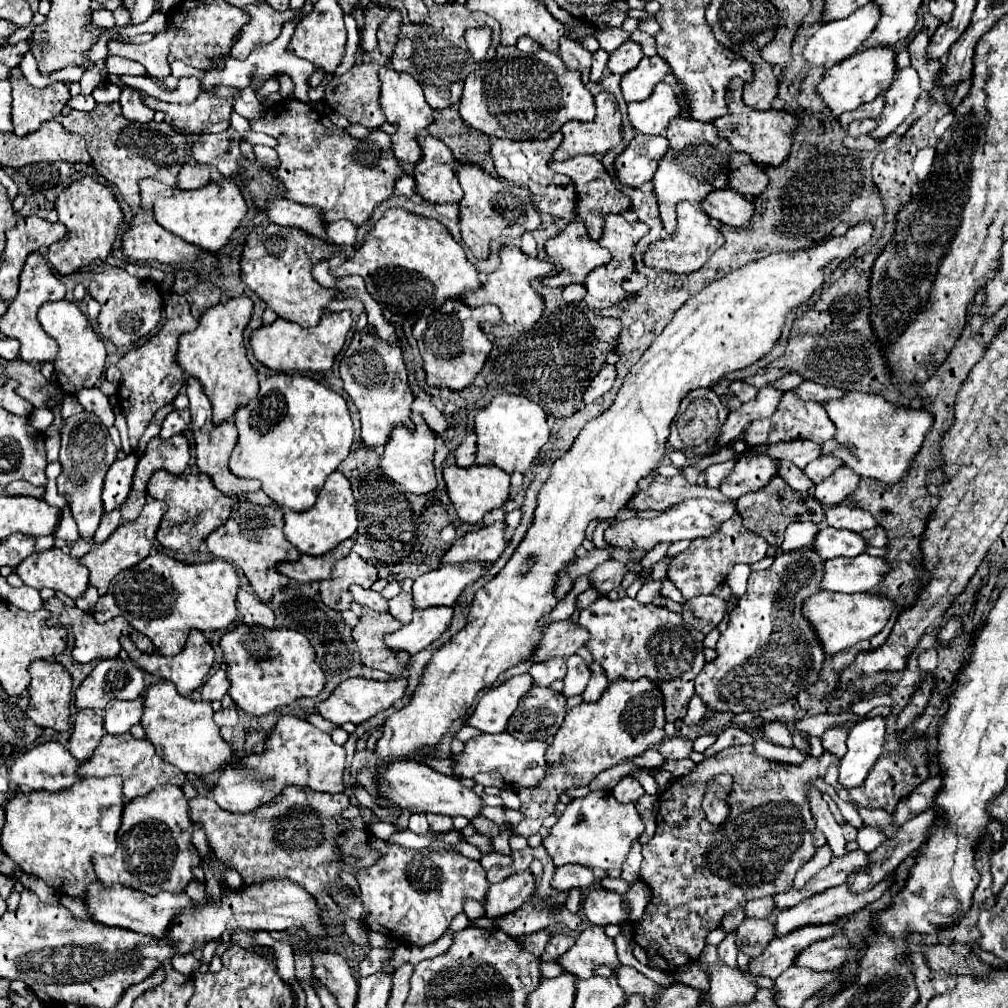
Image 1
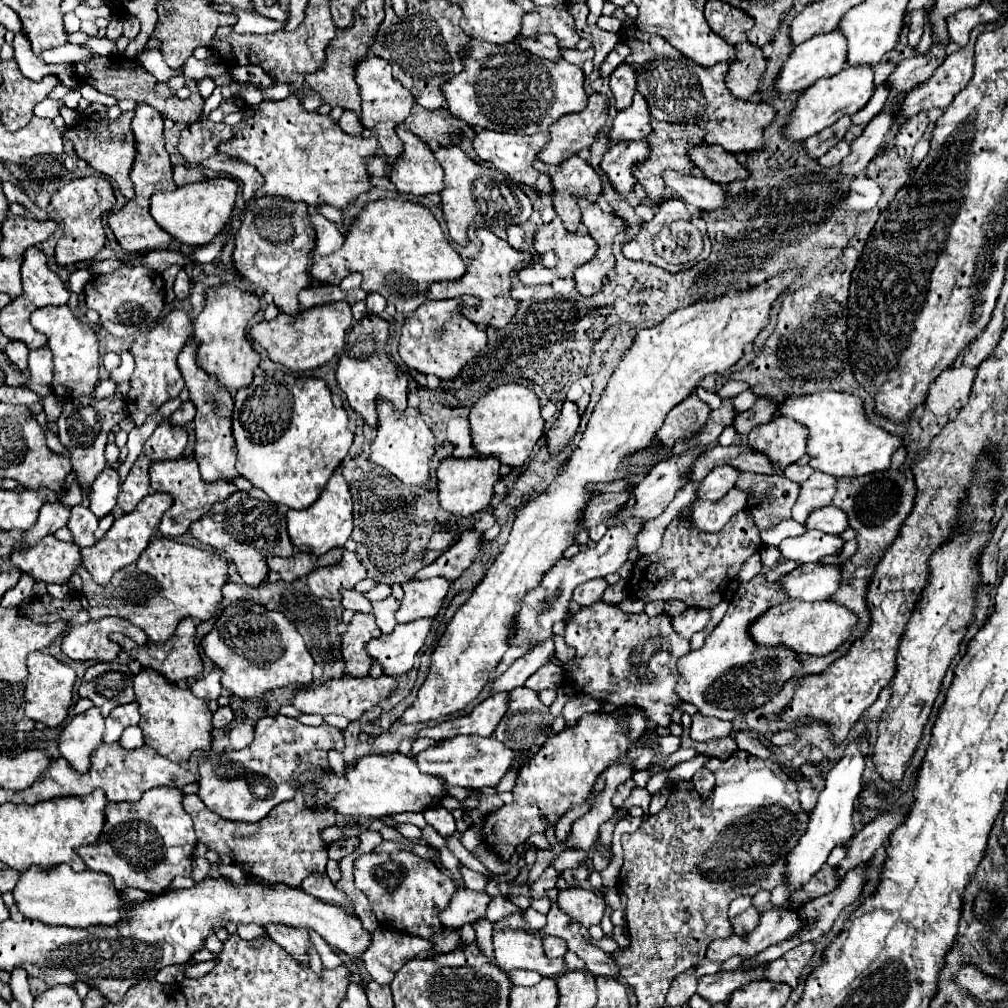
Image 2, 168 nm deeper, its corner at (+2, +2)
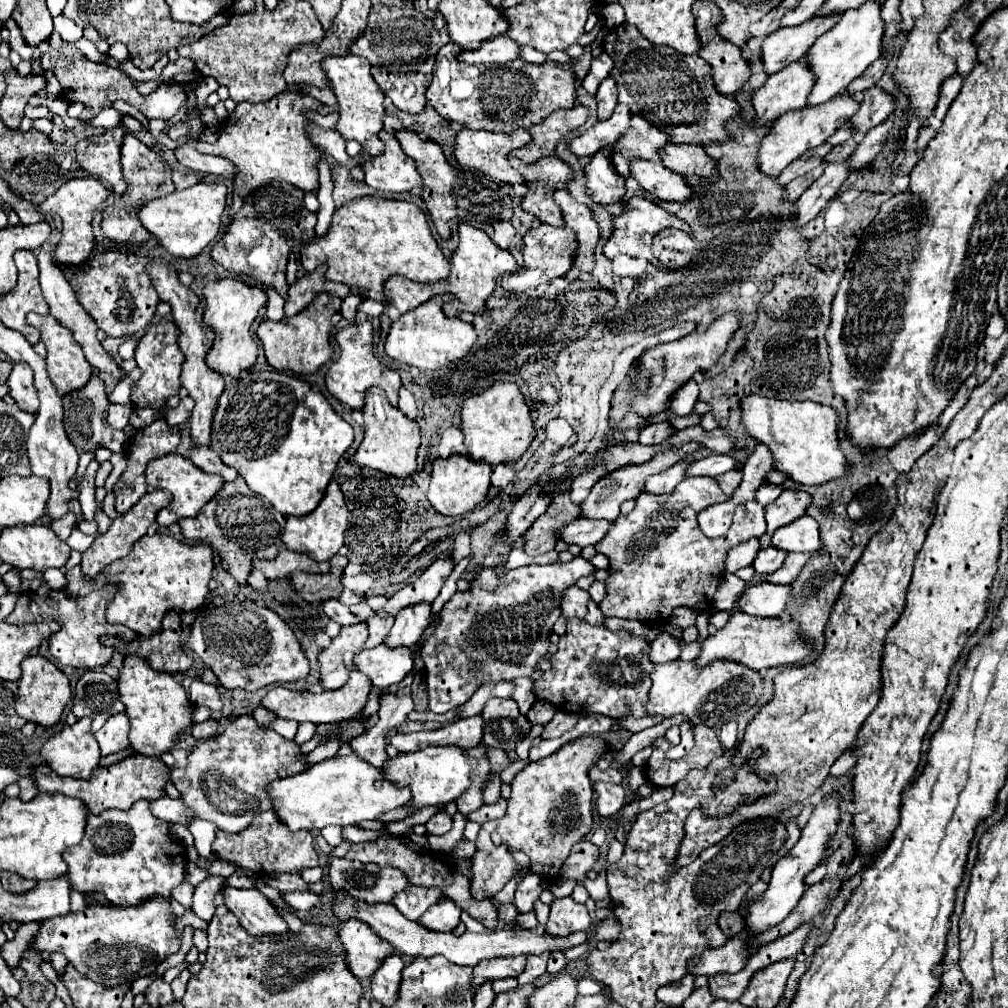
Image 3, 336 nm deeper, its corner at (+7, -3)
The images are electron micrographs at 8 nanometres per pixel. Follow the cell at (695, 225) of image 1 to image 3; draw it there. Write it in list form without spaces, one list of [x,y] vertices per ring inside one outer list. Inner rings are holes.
[[[631,197],[629,201],[625,201],[623,213],[613,219],[613,231],[611,231],[609,241],[603,247],[603,255],[607,259],[613,259],[617,255],[629,255],[629,257],[641,257],[641,259],[651,261],[653,235],[657,235],[661,229],[667,229],[667,227],[669,227],[669,213],[663,207],[643,197]]]

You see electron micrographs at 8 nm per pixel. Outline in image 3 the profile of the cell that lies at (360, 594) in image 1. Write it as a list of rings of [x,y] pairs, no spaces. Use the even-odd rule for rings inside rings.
[[[337,599],[325,601],[325,603],[323,603],[323,613],[325,613],[331,621],[335,621],[335,623],[339,623],[339,625],[359,623],[359,619],[349,611],[349,607],[345,607],[343,603],[339,603]]]

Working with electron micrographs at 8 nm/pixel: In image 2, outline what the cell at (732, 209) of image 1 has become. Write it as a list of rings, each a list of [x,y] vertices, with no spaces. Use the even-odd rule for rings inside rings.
[[[674,170],[664,172],[664,182],[670,186],[688,206],[700,212],[720,210],[726,202],[726,192],[720,184],[708,180],[706,176],[686,176]]]

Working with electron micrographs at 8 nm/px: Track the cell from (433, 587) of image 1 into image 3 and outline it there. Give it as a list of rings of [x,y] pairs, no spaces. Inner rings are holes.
[[[427,603],[401,609],[401,613],[397,613],[395,617],[395,625],[391,633],[385,639],[385,645],[389,649],[411,647],[419,639],[423,629],[429,625],[429,615],[431,615],[431,605]]]

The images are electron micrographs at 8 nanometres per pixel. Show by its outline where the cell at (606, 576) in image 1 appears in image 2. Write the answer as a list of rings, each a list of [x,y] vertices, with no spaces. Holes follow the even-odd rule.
[[[594,578],[590,582],[582,582],[576,590],[574,590],[574,600],[580,604],[580,606],[588,606],[588,604],[594,604],[602,598],[604,590],[608,588],[608,582],[604,578]]]

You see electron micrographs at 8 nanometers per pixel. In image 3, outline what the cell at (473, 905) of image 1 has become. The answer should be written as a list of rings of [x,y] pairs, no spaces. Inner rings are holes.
[[[519,955],[519,957],[497,957],[497,959],[477,963],[473,967],[473,981],[471,981],[473,995],[487,981],[505,979],[505,977],[517,977],[521,973],[521,969],[525,969],[525,961],[527,961],[527,957]]]

